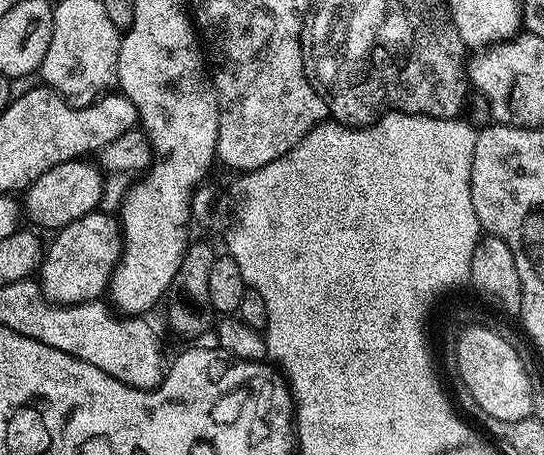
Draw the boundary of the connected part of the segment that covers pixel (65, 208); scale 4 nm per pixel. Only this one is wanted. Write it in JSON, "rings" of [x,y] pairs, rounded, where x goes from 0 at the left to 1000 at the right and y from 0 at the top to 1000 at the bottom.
{"rings":[[[156,349],[108,358],[108,367],[94,367],[72,385],[72,393],[64,393],[64,402],[42,424],[42,459],[50,477],[83,503],[103,508],[118,495],[149,486],[160,470],[173,466],[193,424],[193,398],[186,391],[188,374],[176,360],[171,365],[164,358]]]}

